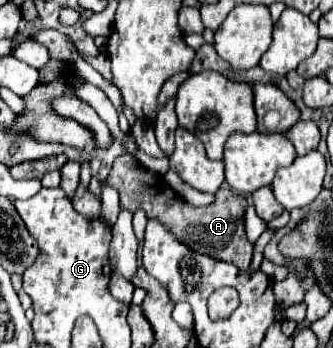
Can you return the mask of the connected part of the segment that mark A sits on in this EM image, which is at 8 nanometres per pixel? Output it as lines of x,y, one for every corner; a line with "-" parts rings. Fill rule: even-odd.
121,155
113,163
113,169
105,181
101,181
105,187
113,187
119,191
121,197
121,209
137,211
143,209
147,213
147,219
161,221
183,245
189,249
237,265
239,269
247,269
251,265
251,253
253,247
245,235
245,209
247,201
241,195
235,195
231,189
219,189
215,193
215,201
207,207
193,207
187,201
183,201
161,175
149,171
143,167
137,159
131,155

